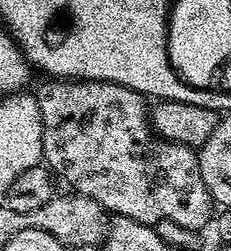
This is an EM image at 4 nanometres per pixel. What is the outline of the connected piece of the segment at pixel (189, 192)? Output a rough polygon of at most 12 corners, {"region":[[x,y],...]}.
{"region":[[50,78],[43,159],[106,212],[196,232],[198,152],[138,91]]}

